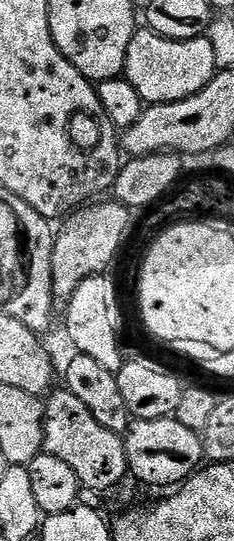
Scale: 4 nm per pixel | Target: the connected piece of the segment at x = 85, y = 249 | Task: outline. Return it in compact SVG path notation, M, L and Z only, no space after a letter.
M93 202L76 209L60 225L62 228L59 228L56 233L53 241L51 274L53 275L53 295L58 301L68 302L71 294L75 294L79 282L92 276L102 275L108 269L105 267L116 258L117 251L120 250L121 243L129 232L130 209L116 202L101 203Z

